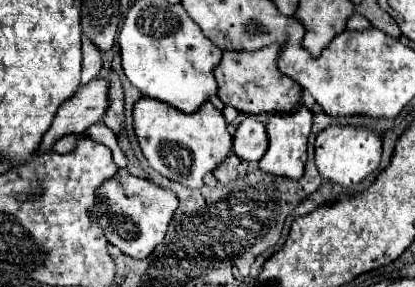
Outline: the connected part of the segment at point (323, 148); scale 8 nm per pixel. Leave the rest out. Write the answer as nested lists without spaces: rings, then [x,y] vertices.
[[[331,125],[317,135],[315,141],[317,171],[323,179],[331,183],[339,183],[341,187],[349,189],[361,183],[371,171],[375,171],[379,167],[379,161],[381,161],[381,137],[371,129]]]

